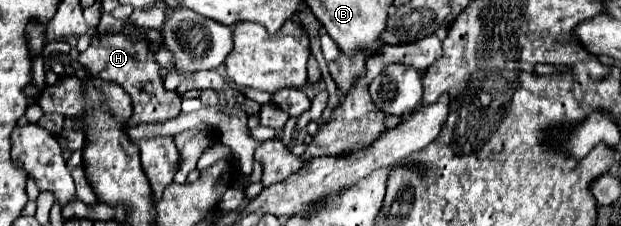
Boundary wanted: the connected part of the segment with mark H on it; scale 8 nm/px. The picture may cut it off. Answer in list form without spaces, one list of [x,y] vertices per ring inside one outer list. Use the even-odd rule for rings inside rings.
[[[117,33],[117,35],[95,35],[91,39],[91,45],[85,53],[79,55],[79,63],[85,65],[93,77],[101,77],[105,81],[115,81],[119,83],[125,91],[129,91],[133,99],[133,115],[129,125],[139,125],[139,123],[159,123],[173,119],[181,113],[181,97],[177,91],[167,91],[163,87],[163,79],[159,77],[161,65],[155,63],[153,51],[149,49],[147,39],[143,37],[131,37],[127,33]]]

